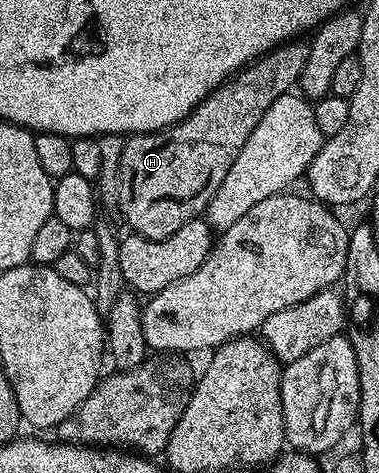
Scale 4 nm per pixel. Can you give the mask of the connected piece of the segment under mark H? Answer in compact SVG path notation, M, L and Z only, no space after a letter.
M287 43L271 49L265 57L258 58L233 79L213 89L210 96L204 98L182 121L154 133L131 136L121 146L116 195L122 204L123 219L134 228L131 230L137 236L159 241L180 231L184 223L199 220L207 212L211 199L265 111L275 103L278 96L291 92L297 86L300 71L304 71L310 54L309 44L298 44L302 43Z

